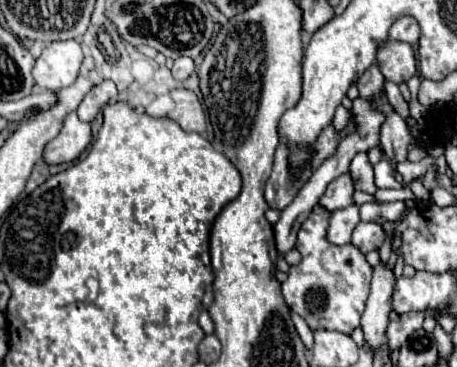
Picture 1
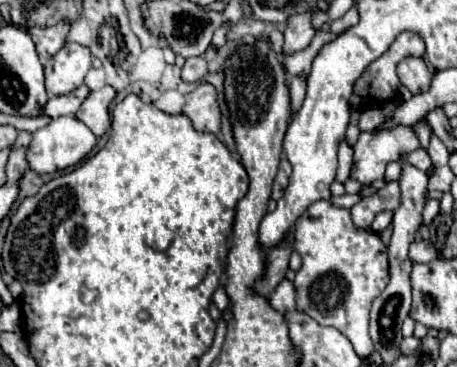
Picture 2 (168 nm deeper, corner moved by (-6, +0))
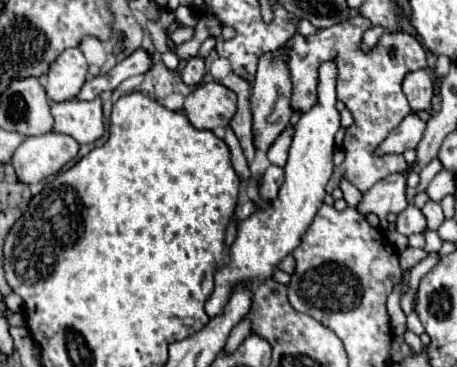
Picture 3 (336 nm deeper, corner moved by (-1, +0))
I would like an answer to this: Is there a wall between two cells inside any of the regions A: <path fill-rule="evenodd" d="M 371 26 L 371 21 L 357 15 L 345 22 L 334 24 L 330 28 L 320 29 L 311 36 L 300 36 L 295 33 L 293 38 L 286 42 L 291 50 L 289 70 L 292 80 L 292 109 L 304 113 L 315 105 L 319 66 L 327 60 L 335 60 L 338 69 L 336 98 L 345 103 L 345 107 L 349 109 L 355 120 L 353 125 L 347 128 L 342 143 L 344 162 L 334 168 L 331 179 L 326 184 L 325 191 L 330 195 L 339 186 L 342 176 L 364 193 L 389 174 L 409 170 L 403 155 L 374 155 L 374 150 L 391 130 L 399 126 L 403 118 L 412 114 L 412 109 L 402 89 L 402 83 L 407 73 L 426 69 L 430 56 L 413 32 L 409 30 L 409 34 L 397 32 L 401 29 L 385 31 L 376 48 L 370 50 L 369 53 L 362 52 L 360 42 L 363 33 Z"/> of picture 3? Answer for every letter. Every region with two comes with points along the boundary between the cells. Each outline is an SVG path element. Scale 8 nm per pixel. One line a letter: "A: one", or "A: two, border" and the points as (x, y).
A: one

